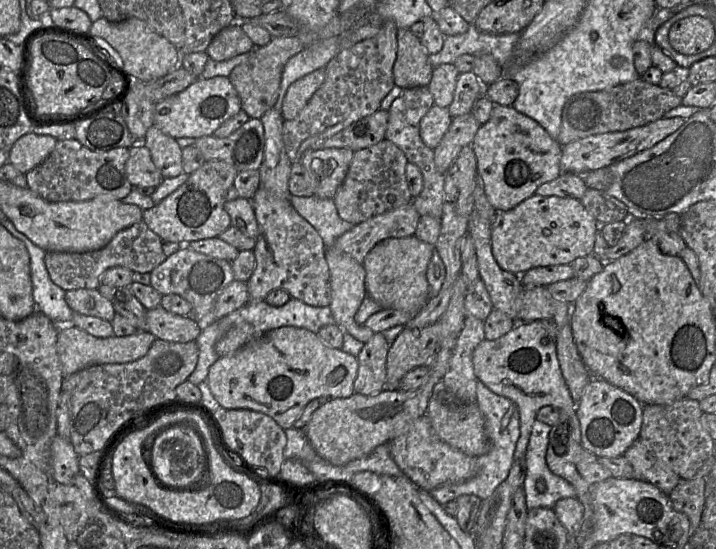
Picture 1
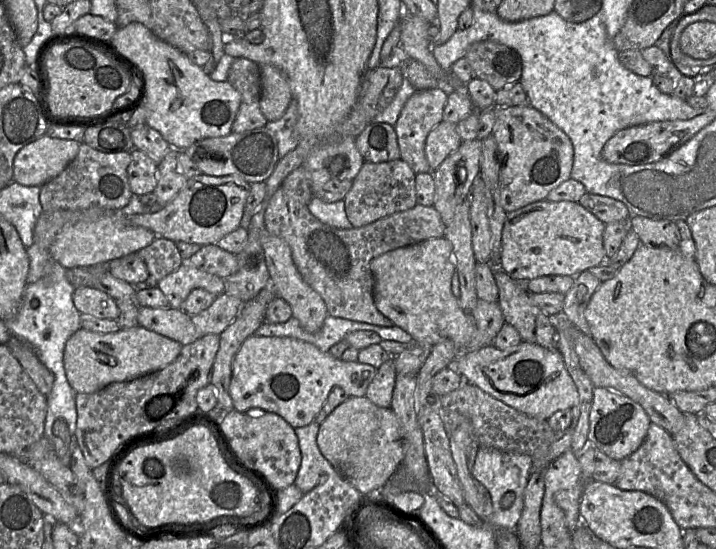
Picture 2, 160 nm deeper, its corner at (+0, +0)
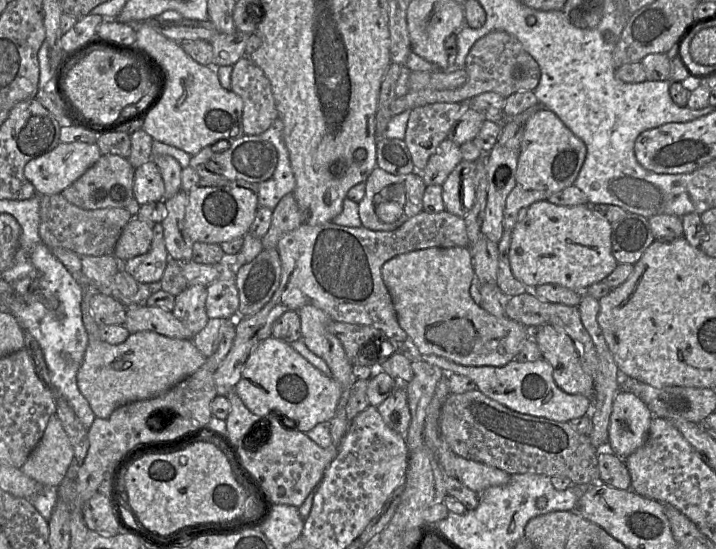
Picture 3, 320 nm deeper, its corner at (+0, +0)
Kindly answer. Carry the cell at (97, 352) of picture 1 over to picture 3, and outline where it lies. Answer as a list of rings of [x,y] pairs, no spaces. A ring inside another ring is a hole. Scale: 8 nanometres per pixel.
[[[84,288],[81,312],[88,334],[88,344],[77,373],[77,384],[96,417],[108,418],[115,409],[124,404],[157,397],[193,374],[204,364],[206,357],[198,351],[191,339],[170,338],[152,331],[141,331],[131,333],[120,344],[112,345],[103,341],[99,335],[99,325],[95,322],[90,309],[91,296],[91,293]]]

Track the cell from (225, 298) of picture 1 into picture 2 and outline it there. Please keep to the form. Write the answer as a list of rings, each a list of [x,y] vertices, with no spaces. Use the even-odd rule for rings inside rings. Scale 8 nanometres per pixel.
[[[223,292],[210,307],[191,316],[198,338],[207,334],[220,335],[236,318],[242,301]]]

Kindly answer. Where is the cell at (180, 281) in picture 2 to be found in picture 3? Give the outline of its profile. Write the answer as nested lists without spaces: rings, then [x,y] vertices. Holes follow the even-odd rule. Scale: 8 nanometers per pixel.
[[[200,284],[188,285],[175,296],[172,313],[192,334],[200,332],[209,320],[205,310],[206,297],[206,287]]]

